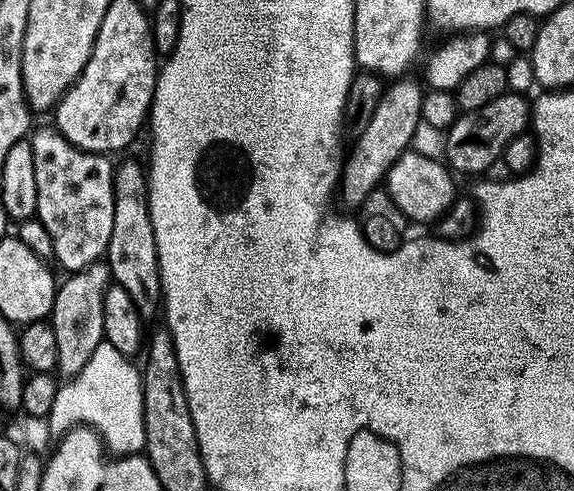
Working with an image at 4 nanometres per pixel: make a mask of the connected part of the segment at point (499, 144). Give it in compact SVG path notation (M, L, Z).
M508 89L504 95L489 101L489 105L481 105L481 109L473 109L472 111L464 111L455 120L453 125L445 133L447 139L443 143L443 147L447 150L445 162L452 172L463 175L479 175L482 171L490 169L494 163L498 164L502 160L505 149L509 145L509 141L513 141L513 137L524 134L528 130L529 124L533 119L533 107L523 95L518 95L515 89Z

